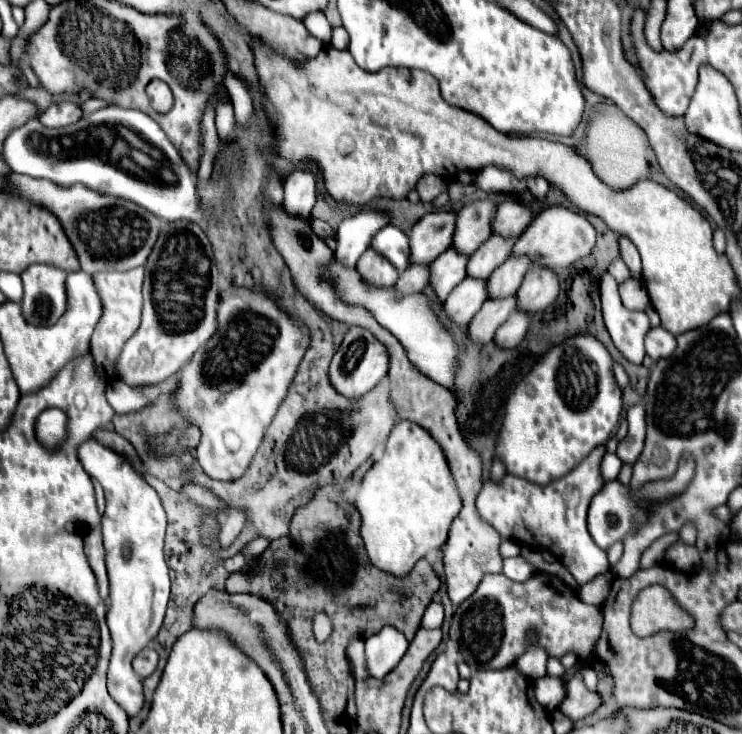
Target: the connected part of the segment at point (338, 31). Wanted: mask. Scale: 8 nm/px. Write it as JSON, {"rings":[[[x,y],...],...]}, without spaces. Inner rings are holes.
{"rings":[[[336,27],[332,31],[332,47],[346,51],[348,49],[348,33],[342,27]]]}

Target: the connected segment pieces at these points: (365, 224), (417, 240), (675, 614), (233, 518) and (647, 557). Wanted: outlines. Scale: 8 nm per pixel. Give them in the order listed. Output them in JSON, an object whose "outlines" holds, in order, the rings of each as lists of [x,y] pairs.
{"outlines":[[[[362,211],[358,215],[344,219],[336,231],[336,259],[344,259],[348,267],[356,267],[360,255],[370,247],[372,235],[386,225],[388,215],[380,211]]],[[[428,213],[410,231],[410,265],[432,263],[452,243],[456,213]]],[[[650,585],[636,597],[632,605],[632,631],[638,637],[656,631],[687,631],[694,626],[694,619],[684,611],[662,585]]],[[[236,511],[236,515],[230,515],[226,523],[222,523],[220,527],[220,547],[226,549],[234,541],[234,537],[238,537],[242,527],[244,527],[244,517]]],[[[666,533],[664,537],[656,539],[656,543],[652,543],[652,547],[648,547],[648,551],[644,551],[644,555],[640,557],[640,569],[648,569],[648,567],[660,563],[662,557],[664,557],[664,551],[666,551],[676,539],[678,539],[678,535],[674,535],[674,533]]]]}

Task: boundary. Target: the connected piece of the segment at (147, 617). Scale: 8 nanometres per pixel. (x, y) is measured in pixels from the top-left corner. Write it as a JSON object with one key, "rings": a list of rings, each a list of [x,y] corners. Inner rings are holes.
{"rings":[[[88,439],[78,449],[78,457],[86,473],[102,485],[106,497],[106,511],[102,515],[106,569],[110,579],[110,609],[106,619],[114,641],[108,669],[108,693],[128,717],[134,717],[144,705],[144,693],[140,679],[132,671],[132,659],[156,637],[170,597],[170,575],[164,559],[166,513],[156,491],[124,457],[94,439]]]}

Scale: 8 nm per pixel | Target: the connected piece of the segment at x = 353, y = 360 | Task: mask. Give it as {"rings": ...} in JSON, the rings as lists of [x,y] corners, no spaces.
{"rings":[[[350,327],[340,349],[336,351],[332,363],[330,363],[330,379],[332,387],[340,391],[346,399],[358,399],[366,395],[372,387],[376,387],[388,373],[388,353],[382,343],[378,343],[370,331],[362,327]]]}

